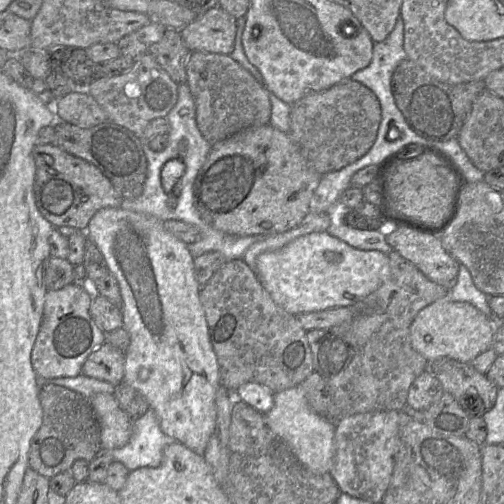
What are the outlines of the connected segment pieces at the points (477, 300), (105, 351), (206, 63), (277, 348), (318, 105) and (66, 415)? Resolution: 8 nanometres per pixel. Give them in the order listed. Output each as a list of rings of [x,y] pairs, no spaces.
[[[459,264],[456,285],[448,291],[448,297],[453,301],[467,302],[491,319],[495,319],[488,303],[488,296],[477,289],[468,269]]]
[[[106,341],[89,354],[82,366],[82,374],[117,385],[123,381],[125,353]]]
[[[192,51],[186,76],[195,100],[197,127],[211,145],[243,129],[270,124],[270,92],[230,55]]]
[[[232,259],[222,265],[200,288],[208,332],[219,365],[220,383],[229,392],[247,382],[256,382],[277,393],[299,385],[314,371],[313,358],[306,331],[297,316],[281,309],[264,289],[258,276],[241,259]]]
[[[352,79],[310,93],[290,110],[290,136],[307,162],[325,175],[338,171],[363,157],[373,146],[381,121],[381,106],[376,95]]]
[[[45,384],[39,390],[42,423],[32,437],[28,452],[28,467],[51,478],[70,470],[78,459],[92,460],[101,453],[100,427],[90,399],[68,388]]]

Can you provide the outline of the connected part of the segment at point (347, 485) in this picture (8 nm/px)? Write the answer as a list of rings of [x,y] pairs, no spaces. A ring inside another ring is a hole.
[[[373,411],[344,417],[336,422],[334,464],[330,475],[342,493],[381,502],[389,487],[398,449],[400,411]]]

